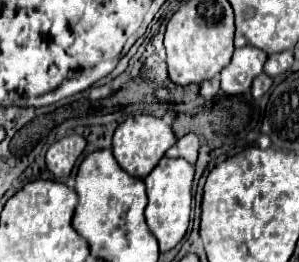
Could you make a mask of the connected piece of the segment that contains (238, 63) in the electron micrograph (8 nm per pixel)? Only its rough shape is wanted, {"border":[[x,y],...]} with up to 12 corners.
{"border":[[254,46],[234,50],[220,72],[226,94],[250,92],[268,54]]}

